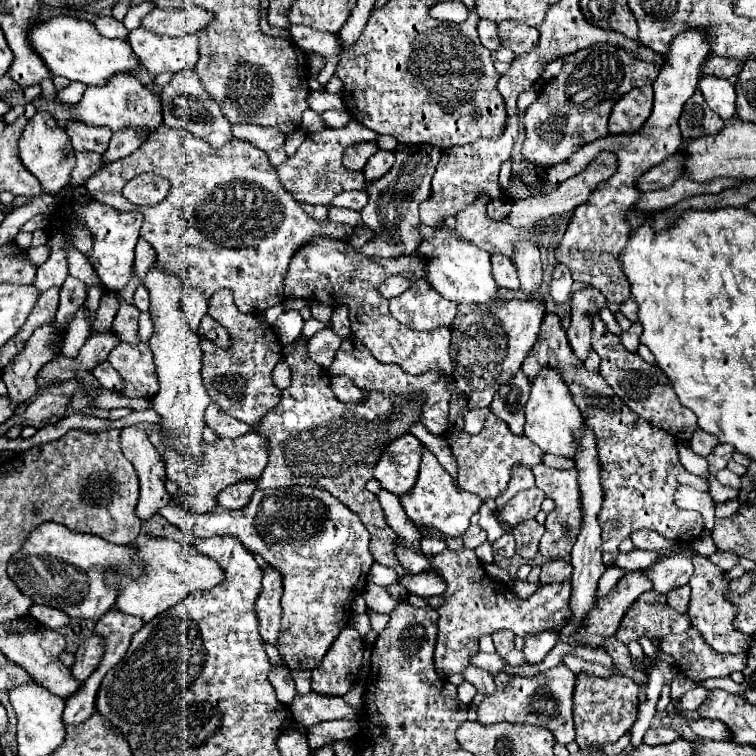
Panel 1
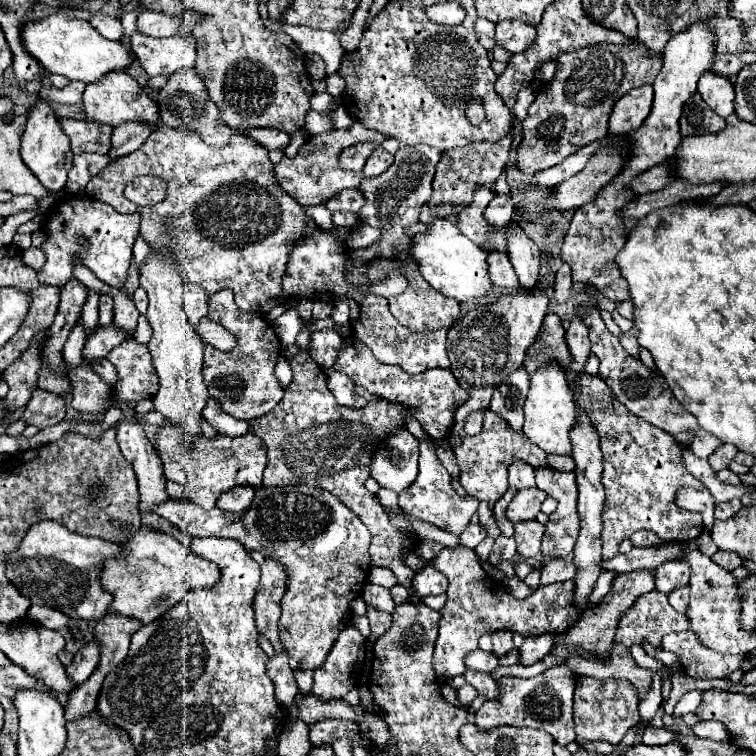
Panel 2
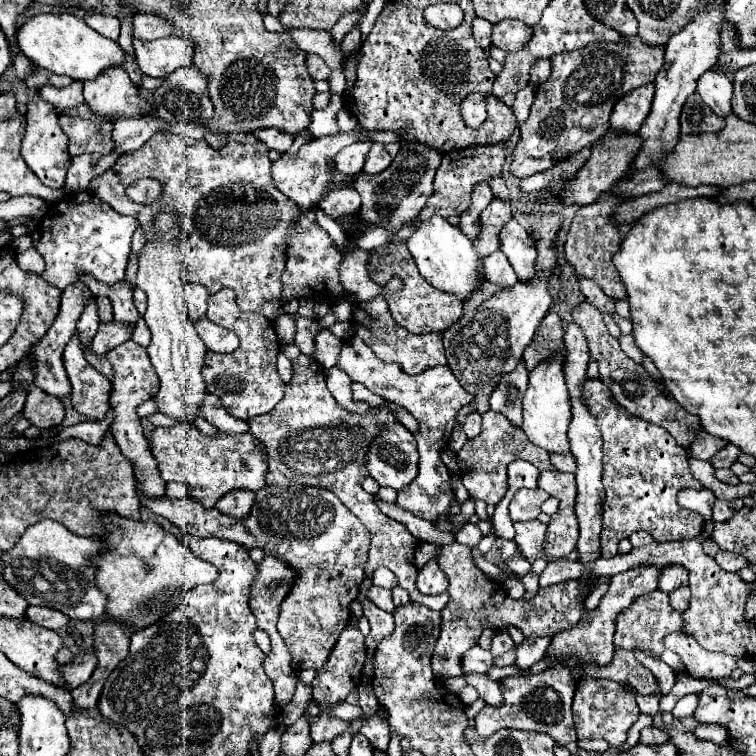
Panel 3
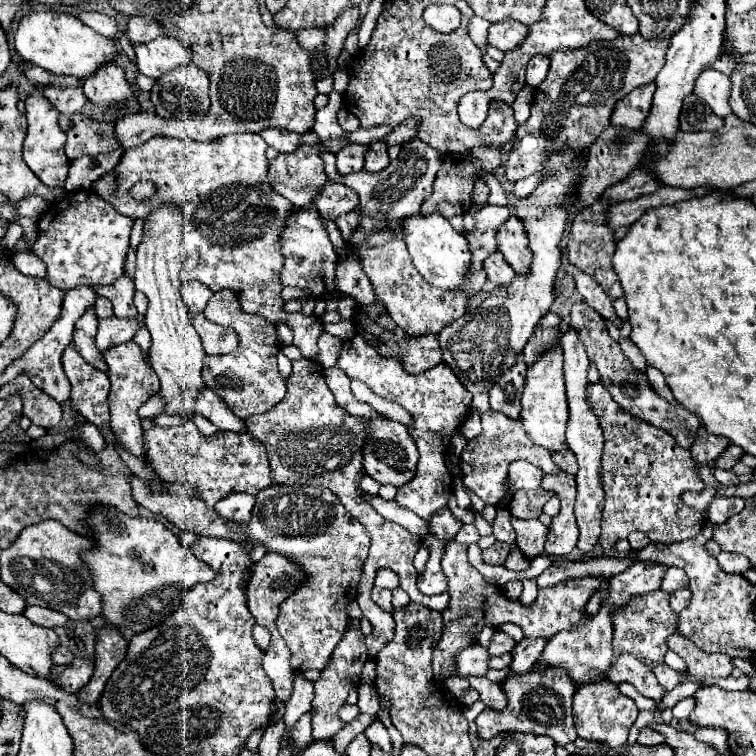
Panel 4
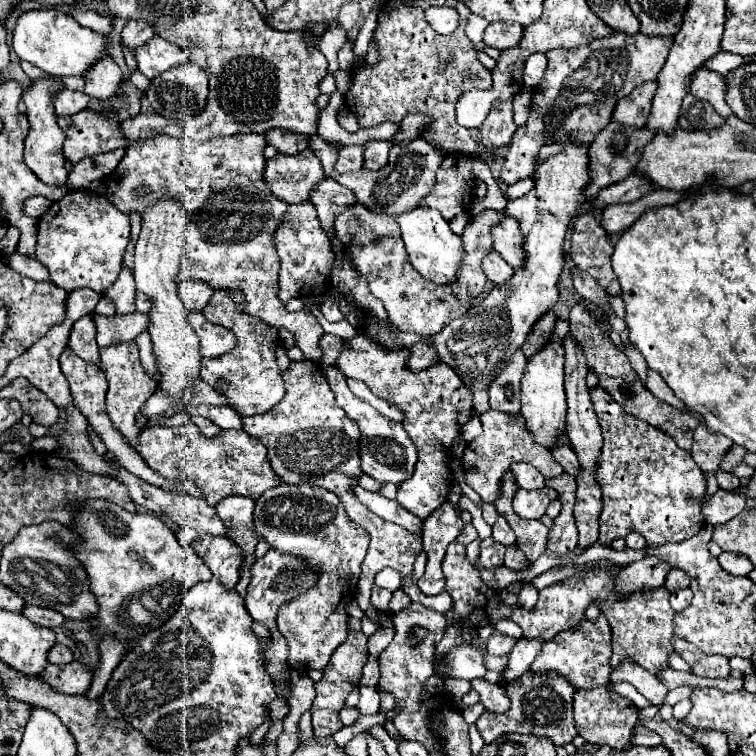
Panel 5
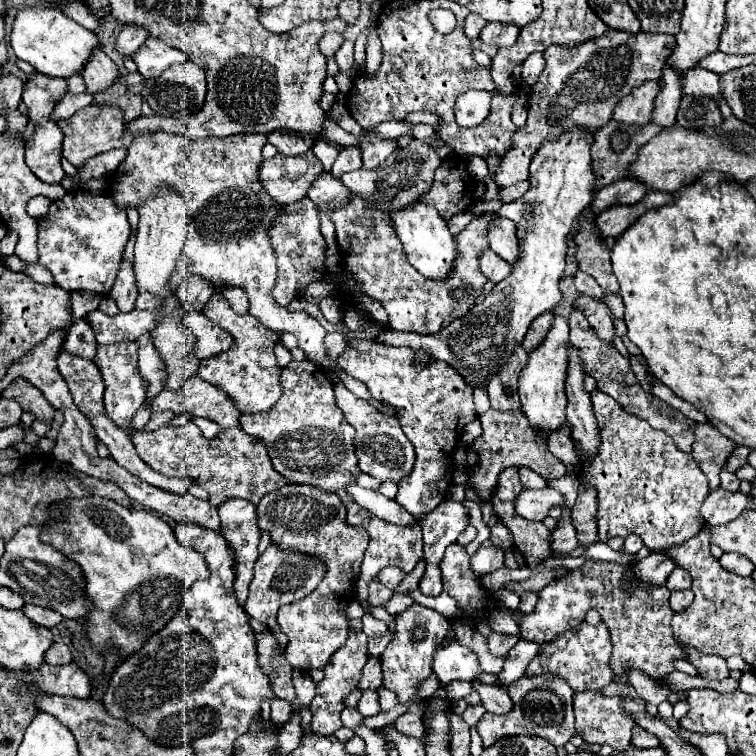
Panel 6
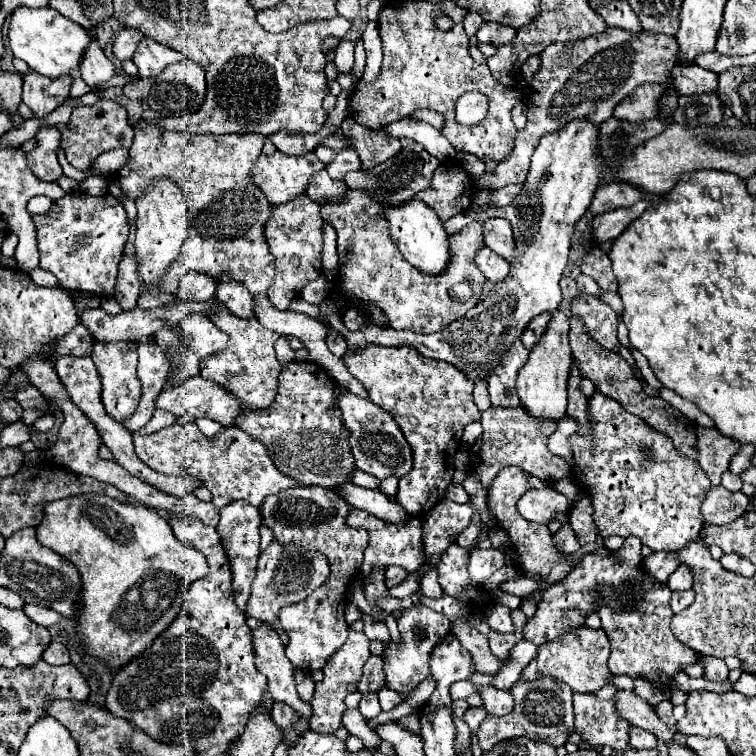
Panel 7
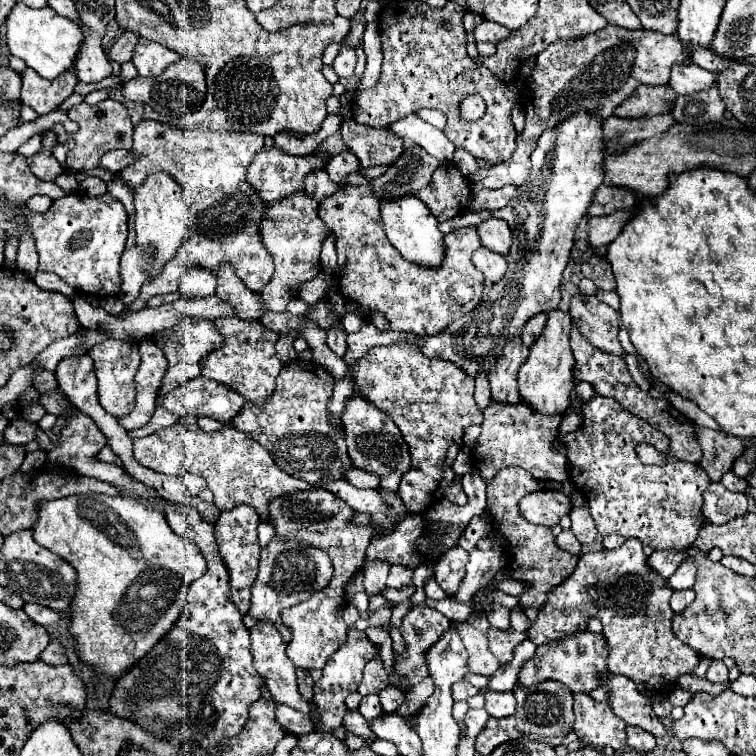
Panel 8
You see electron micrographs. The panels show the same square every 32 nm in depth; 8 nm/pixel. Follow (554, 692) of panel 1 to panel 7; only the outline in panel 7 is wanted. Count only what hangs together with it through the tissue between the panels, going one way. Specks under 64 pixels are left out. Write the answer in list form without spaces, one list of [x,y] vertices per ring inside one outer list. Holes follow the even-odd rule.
[[[542,676],[534,682],[526,682],[526,680],[518,680],[512,686],[512,696],[514,696],[514,710],[508,716],[486,716],[484,722],[478,728],[478,740],[480,740],[480,748],[484,752],[488,752],[496,742],[500,740],[508,740],[508,738],[518,738],[518,736],[526,736],[526,738],[538,738],[544,740],[552,746],[564,746],[568,742],[568,736],[574,732],[574,712],[572,712],[572,690],[568,688],[568,684]]]

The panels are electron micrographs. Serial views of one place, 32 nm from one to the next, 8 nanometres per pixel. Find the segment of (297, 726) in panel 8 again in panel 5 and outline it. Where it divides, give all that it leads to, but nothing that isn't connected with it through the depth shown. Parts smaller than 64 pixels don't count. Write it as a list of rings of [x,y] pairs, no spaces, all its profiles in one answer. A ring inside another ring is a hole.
[[[274,698],[270,702],[270,718],[272,720],[282,720],[286,716],[286,700],[284,698]]]

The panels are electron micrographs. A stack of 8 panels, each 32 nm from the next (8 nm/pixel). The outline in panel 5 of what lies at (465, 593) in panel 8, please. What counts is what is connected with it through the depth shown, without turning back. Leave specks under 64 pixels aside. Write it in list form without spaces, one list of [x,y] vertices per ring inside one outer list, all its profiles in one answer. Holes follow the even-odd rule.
[[[494,542],[492,546],[480,550],[480,558],[478,558],[478,562],[480,562],[482,566],[486,566],[486,568],[502,566],[502,564],[504,564],[504,554],[506,554],[506,546],[500,544],[500,542]]]

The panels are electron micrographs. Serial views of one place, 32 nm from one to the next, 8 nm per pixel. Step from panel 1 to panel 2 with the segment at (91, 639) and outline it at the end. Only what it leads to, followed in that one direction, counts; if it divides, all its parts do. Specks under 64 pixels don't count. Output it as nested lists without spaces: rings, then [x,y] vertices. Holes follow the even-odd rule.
[[[90,640],[74,656],[74,662],[70,666],[66,666],[66,672],[76,684],[82,684],[96,670],[98,660],[100,660],[100,644],[96,640]]]

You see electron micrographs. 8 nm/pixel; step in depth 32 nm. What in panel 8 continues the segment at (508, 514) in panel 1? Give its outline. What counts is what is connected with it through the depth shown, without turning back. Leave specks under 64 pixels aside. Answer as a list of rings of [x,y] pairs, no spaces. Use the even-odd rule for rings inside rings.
[[[542,488],[530,492],[520,500],[520,514],[532,522],[542,526],[554,526],[562,516],[566,516],[572,508],[572,502],[560,490]]]

